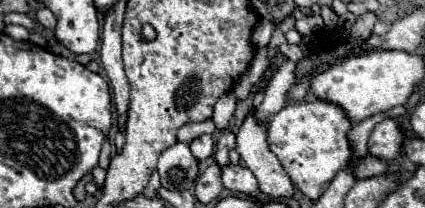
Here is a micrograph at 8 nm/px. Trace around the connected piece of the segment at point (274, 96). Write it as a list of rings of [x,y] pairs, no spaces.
[[[290,60],[282,62],[278,66],[278,70],[274,72],[274,76],[268,82],[264,102],[256,108],[258,120],[266,122],[266,120],[270,120],[272,114],[280,112],[286,106],[286,96],[288,96],[290,88],[296,84],[295,70],[296,64],[290,62]]]

